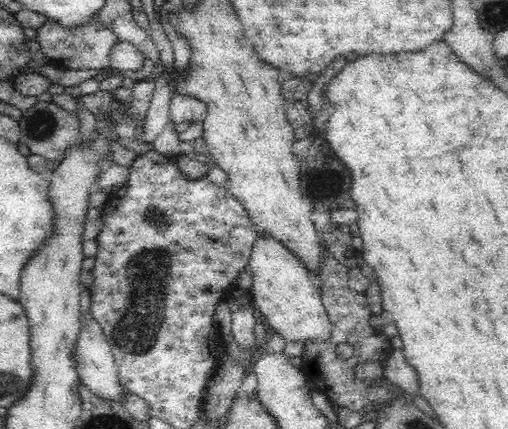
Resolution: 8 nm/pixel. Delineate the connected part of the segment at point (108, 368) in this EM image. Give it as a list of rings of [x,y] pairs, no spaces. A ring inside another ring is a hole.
[[[91,314],[83,315],[81,318],[80,337],[76,340],[73,348],[73,357],[78,368],[78,377],[81,384],[85,385],[95,396],[103,400],[111,400],[113,403],[122,404],[126,397],[126,387],[120,383],[118,377],[118,366],[116,365],[111,346],[104,337],[104,332],[99,323]]]

